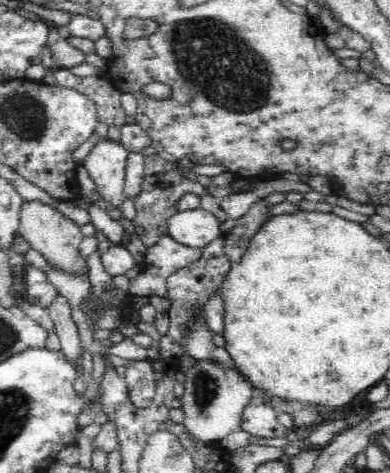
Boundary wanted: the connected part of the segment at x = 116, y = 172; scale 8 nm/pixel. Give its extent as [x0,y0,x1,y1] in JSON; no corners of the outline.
[82,136,130,209]

